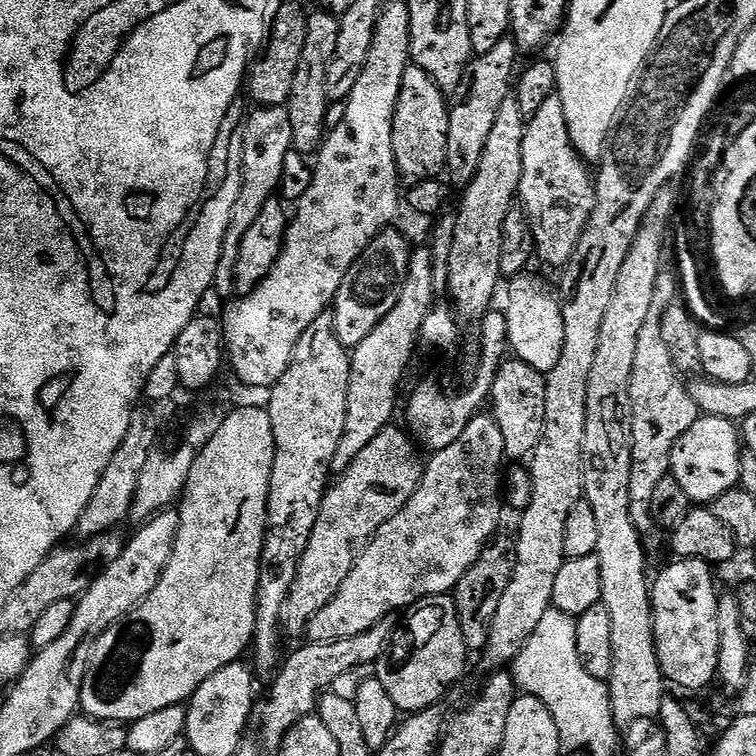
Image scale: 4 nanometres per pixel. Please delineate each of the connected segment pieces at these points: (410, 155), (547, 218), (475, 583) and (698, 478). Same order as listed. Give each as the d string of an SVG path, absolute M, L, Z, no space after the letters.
M409 63L406 74L402 74L402 90L398 94L398 102L394 110L392 123L392 145L396 169L409 185L417 184L423 180L437 179L445 171L448 163L448 109L449 101L439 86L417 64Z
M558 94L546 98L524 126L518 200L528 215L528 225L534 234L535 255L553 264L557 270L563 269L571 260L596 205L594 172L587 167L591 168L572 145L562 98Z
M497 535L484 545L484 549L478 554L478 558L462 574L462 578L456 583L454 589L454 599L458 618L462 626L464 640L470 646L476 643L487 641L488 627L492 625L494 614L498 611L498 601L502 598L502 593L506 586L510 586L510 578L514 574L516 565L516 542L511 535Z
M701 415L686 434L677 438L672 451L670 475L676 479L678 486L682 486L682 490L686 490L689 501L708 506L714 498L739 485L741 455L742 437L737 425L726 418Z

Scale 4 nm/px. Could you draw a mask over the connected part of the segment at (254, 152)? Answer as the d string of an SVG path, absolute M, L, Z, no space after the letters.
M263 106L255 109L257 112L247 117L242 128L241 137L241 168L244 170L243 186L240 188L239 200L232 214L231 224L228 227L223 250L220 252L221 269L228 270L233 267L236 256L239 254L239 244L246 230L255 217L255 211L250 210L250 194L255 207L261 207L269 198L268 186L280 179L280 167L286 154L293 147L292 124L287 107L266 108Z

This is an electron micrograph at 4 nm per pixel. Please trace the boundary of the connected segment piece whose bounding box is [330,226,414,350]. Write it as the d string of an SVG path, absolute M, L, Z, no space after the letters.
M389 226L371 240L354 262L354 266L350 266L330 308L336 333L345 348L356 348L394 308L394 304L398 302L401 283L407 276L413 249L413 245L408 245L407 238L396 226Z

